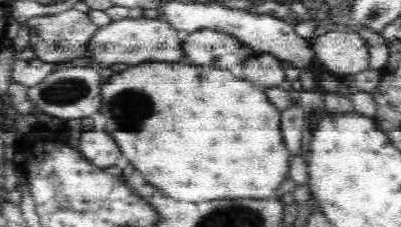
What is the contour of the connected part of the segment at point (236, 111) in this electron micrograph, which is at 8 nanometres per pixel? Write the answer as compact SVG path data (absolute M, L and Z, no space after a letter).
M140 63L114 73L101 85L101 106L99 112L106 117L106 129L112 139L118 144L123 153L123 160L127 159L138 171L142 172L143 181L155 186L164 194L178 201L198 203L212 201L224 197L264 199L275 197L276 190L289 175L289 161L293 156L287 149L281 131L281 111L269 100L264 90L254 85L243 76L235 76L229 69L222 69L204 65L184 65L184 63Z

